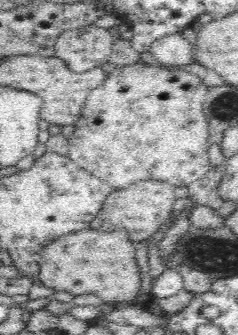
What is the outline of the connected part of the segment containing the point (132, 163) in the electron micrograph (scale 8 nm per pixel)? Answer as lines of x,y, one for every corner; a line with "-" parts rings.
141,60
128,66
116,67
108,73
104,82
99,87
93,88
85,98
80,118
74,125
74,134
72,134
69,139
69,158
90,174
106,182
113,190
121,190
144,180
170,182
175,188
188,187
190,184
196,182
196,180
201,180
211,168
208,155
208,150
211,146
209,142
209,127
206,114
204,114
204,100
206,100
206,94
208,94
208,86
204,84
202,79
197,75
187,72
186,70
175,70
161,66
160,64
152,66
148,65
148,63
143,63

